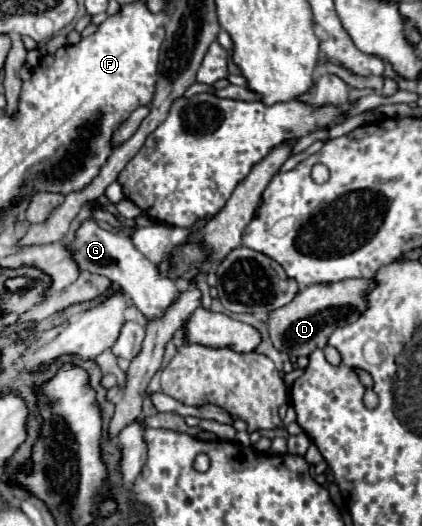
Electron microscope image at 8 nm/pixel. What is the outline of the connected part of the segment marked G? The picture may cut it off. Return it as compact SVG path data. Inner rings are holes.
M86 218L78 230L76 238L66 244L68 252L72 254L72 260L76 262L80 272L92 272L100 276L108 276L112 282L116 282L128 296L132 296L134 306L150 320L160 316L174 300L176 300L176 290L180 286L160 274L160 270L132 244L130 236L110 232L98 226L94 218Z

